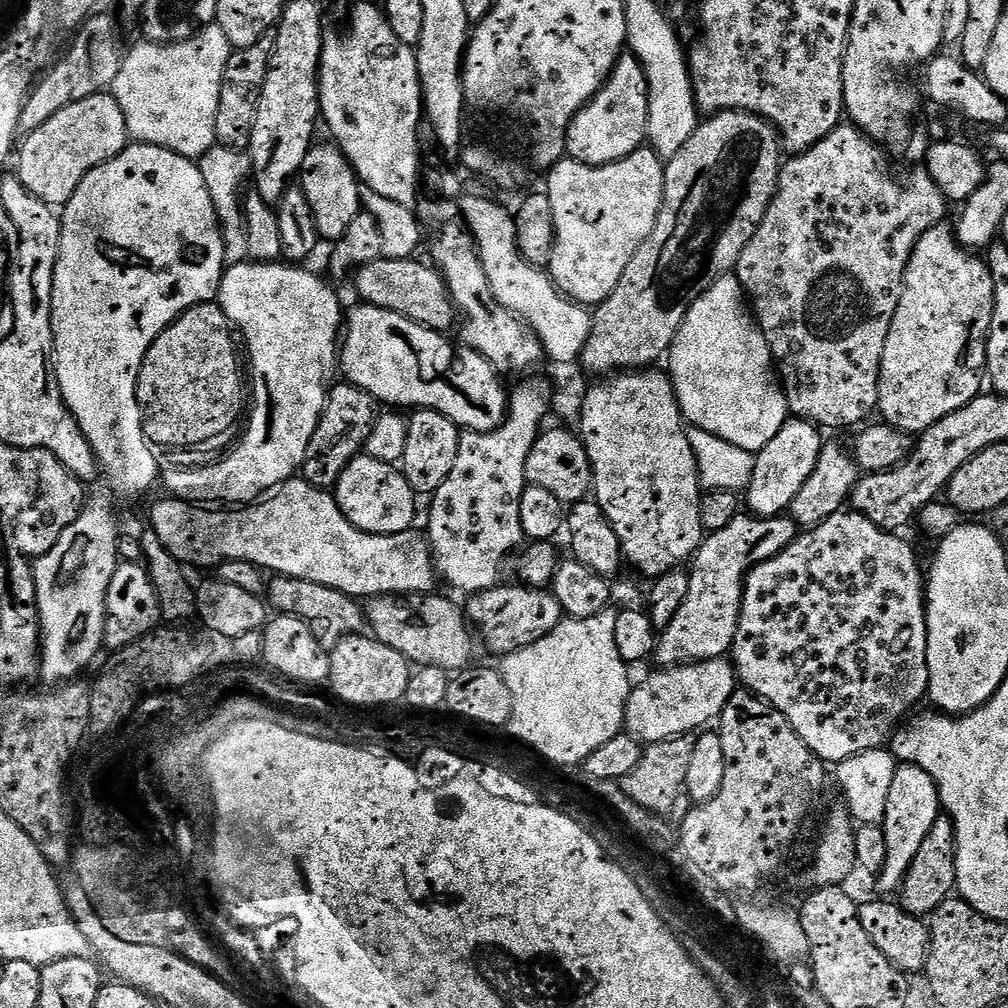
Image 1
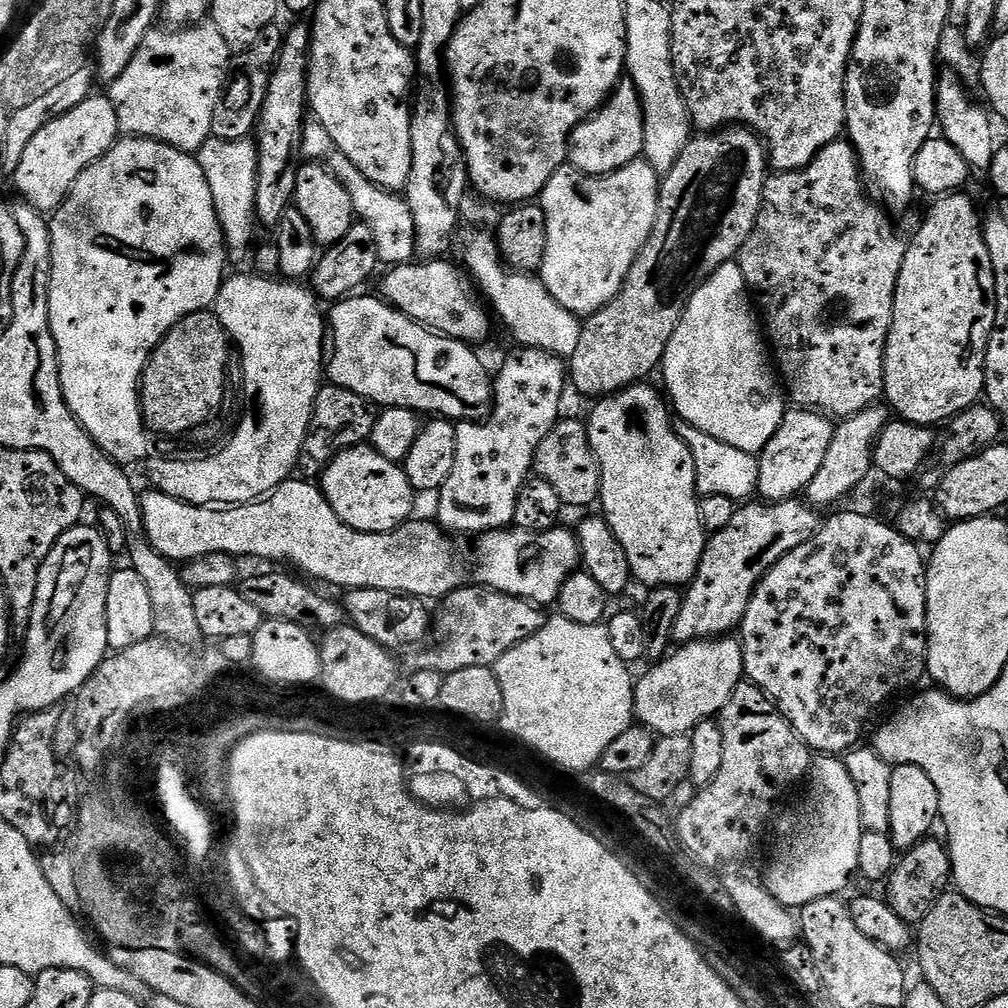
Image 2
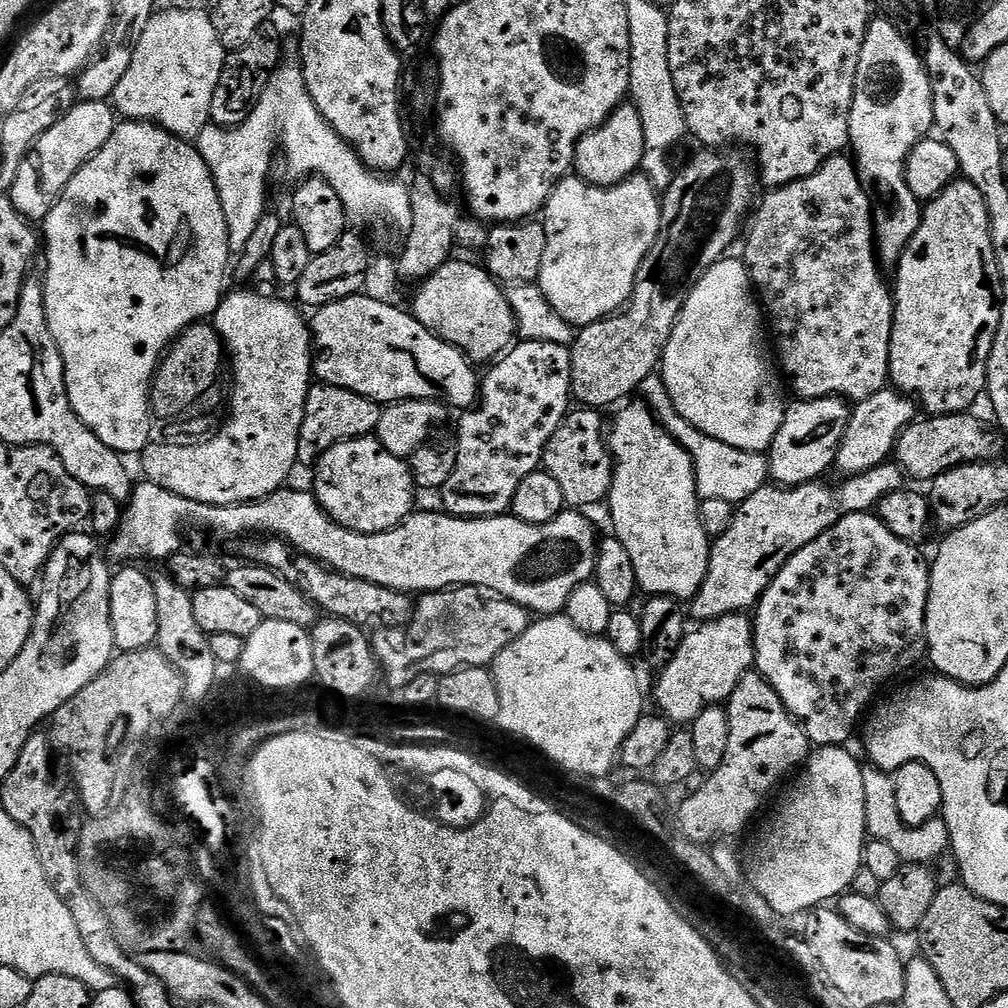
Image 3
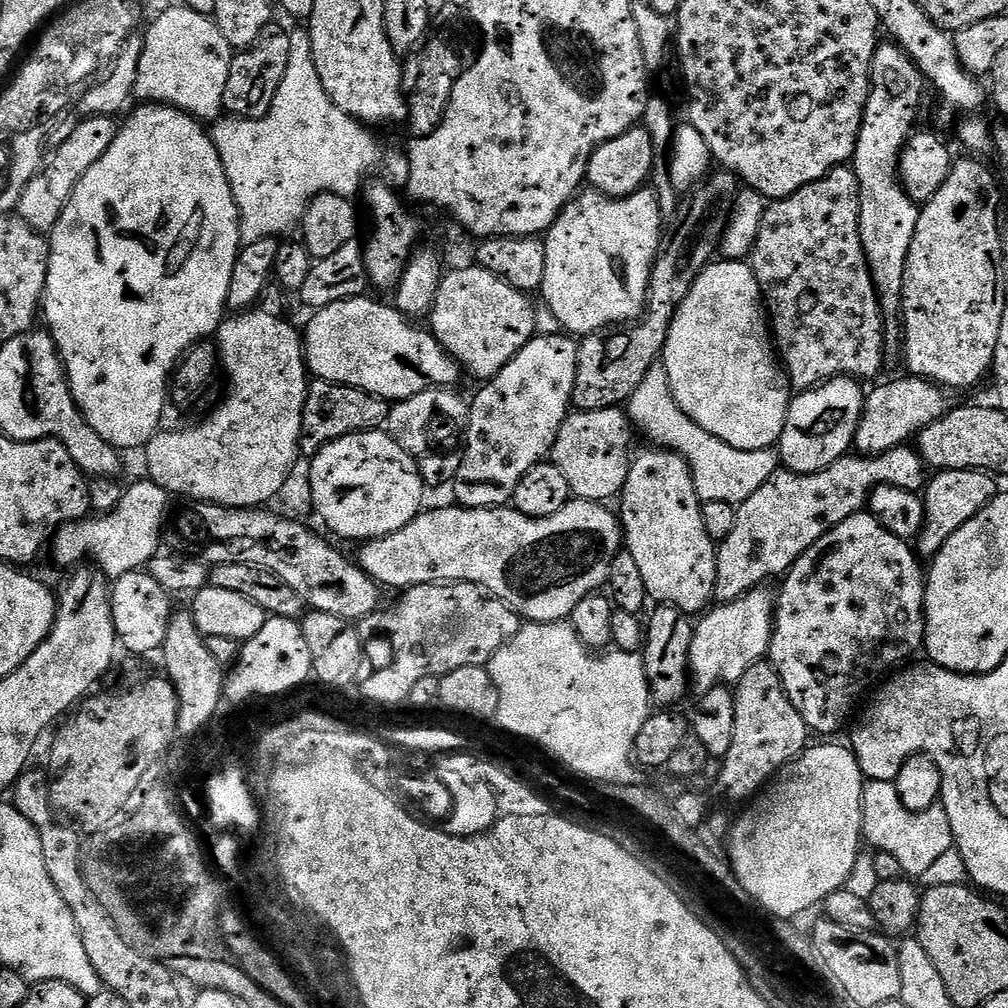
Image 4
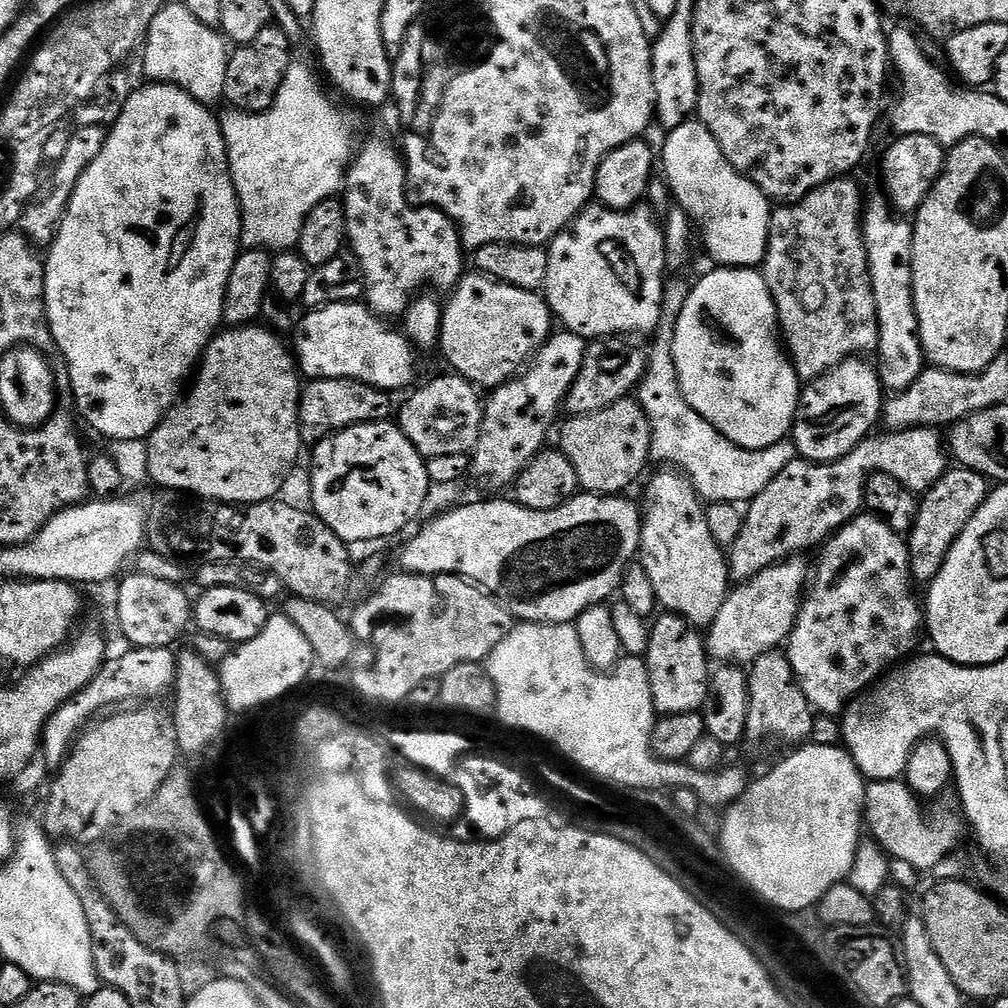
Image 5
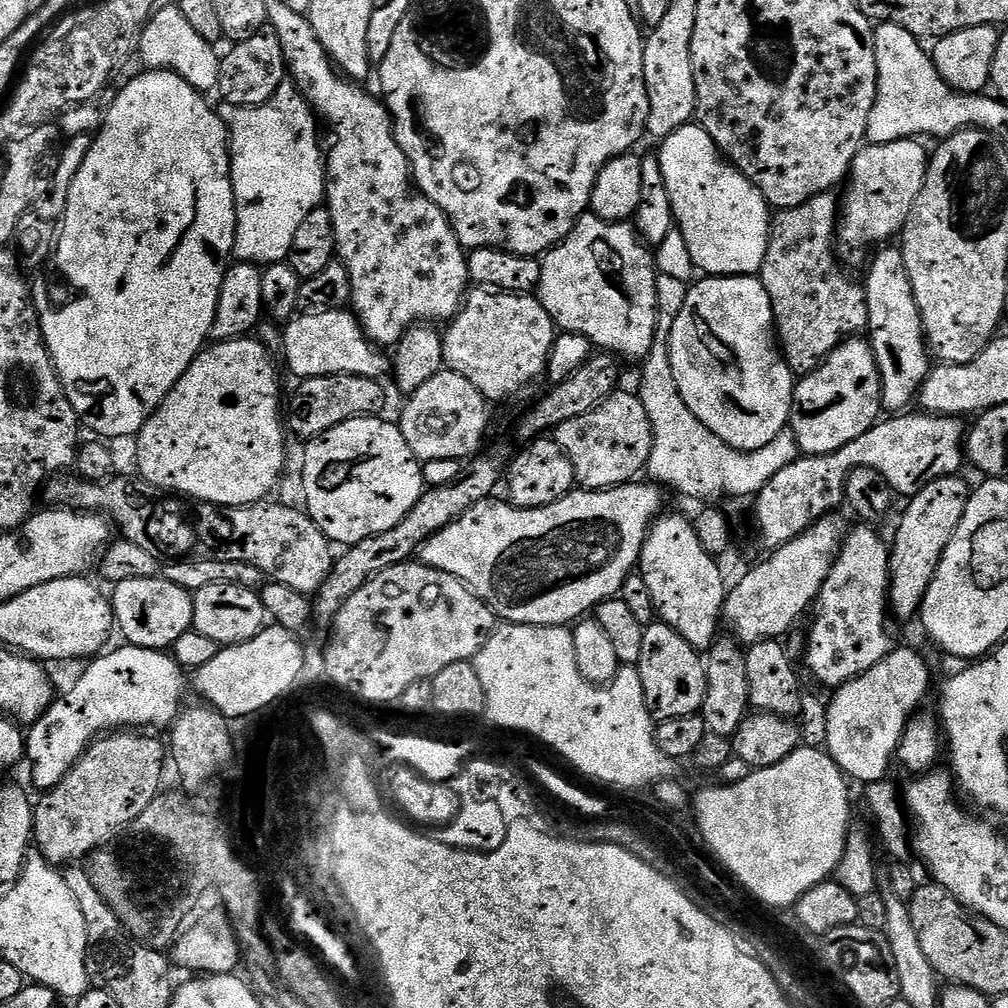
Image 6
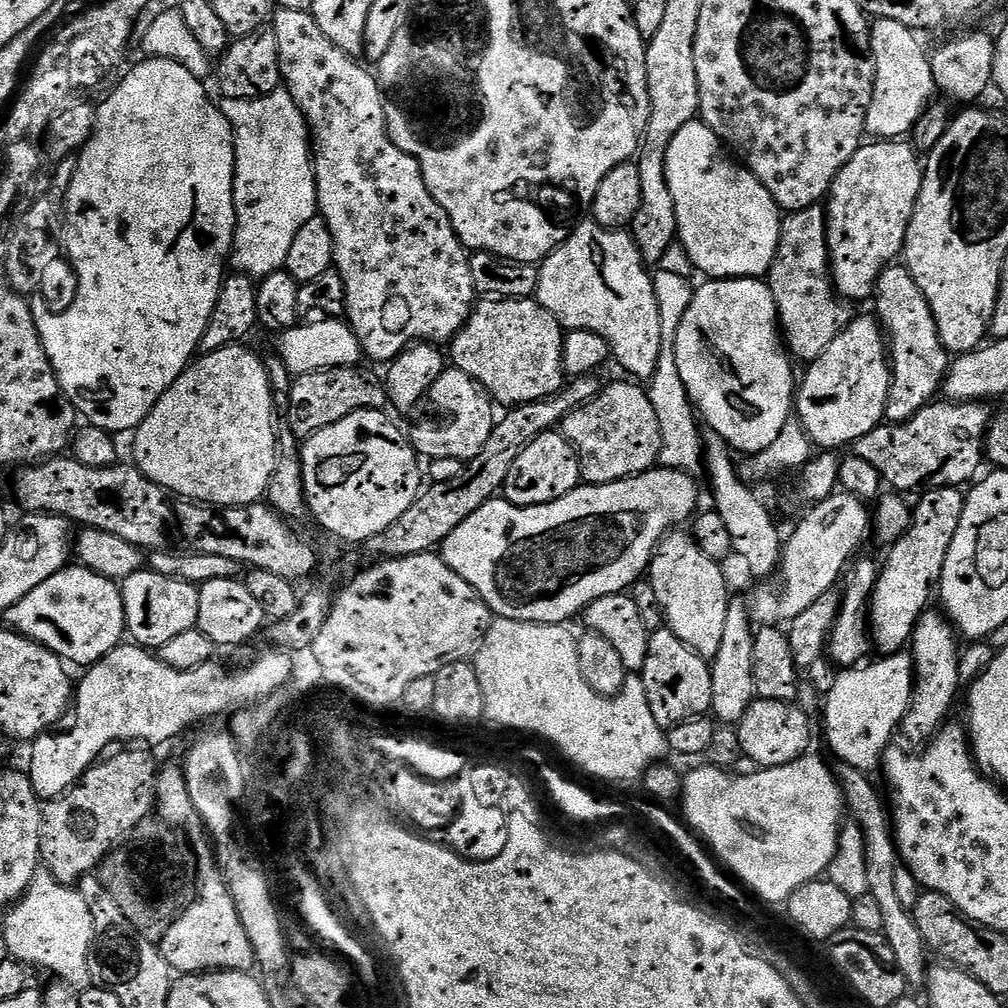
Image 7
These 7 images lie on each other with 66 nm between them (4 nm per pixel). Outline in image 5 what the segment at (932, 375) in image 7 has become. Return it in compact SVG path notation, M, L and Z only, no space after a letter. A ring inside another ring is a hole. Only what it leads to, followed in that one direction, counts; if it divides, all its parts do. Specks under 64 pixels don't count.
M883 195L880 196L872 196L869 200L867 197L862 212L862 231L868 255L868 277L878 314L874 367L881 385L895 394L905 392L924 373L926 361L920 348L920 327L912 301L912 225L894 211Z

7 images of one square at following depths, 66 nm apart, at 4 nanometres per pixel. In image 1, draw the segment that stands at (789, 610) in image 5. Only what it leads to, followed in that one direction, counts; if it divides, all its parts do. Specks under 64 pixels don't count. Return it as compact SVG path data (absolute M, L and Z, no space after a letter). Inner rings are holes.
M728 658L664 666L656 671L660 672L646 677L641 684L633 687L624 715L628 735L635 736L645 745L707 729L711 720L712 723L719 721L722 710L738 691L736 670Z

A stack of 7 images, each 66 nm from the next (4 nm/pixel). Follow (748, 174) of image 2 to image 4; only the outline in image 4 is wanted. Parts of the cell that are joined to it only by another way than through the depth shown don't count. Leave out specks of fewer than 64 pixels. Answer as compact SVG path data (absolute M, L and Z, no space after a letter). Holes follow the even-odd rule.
M716 170L687 193L676 212L672 229L667 229L656 261L652 264L648 302L643 316L615 330L601 330L579 341L578 370L574 382L572 408L581 412L615 408L623 405L638 390L638 382L646 378L646 370L661 359L668 331L686 294L705 268L713 263L726 217L738 195L737 177Z

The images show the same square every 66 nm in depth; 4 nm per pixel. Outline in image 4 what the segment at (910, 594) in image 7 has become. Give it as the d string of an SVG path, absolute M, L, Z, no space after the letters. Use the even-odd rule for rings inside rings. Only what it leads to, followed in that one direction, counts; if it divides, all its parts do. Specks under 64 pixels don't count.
M950 470L936 472L933 477L933 480L931 477L927 481L922 492L924 525L918 537L918 552L924 558L937 556L944 543L962 526L966 526L966 522L970 522L970 518L977 516L998 494L997 481L986 472Z

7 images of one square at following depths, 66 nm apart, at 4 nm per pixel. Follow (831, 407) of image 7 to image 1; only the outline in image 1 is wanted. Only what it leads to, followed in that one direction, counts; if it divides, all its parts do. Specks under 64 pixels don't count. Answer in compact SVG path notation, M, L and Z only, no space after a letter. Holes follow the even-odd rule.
M799 418L789 419L787 424L770 438L762 451L755 453L756 465L746 489L746 508L758 516L778 516L787 513L794 502L794 494L806 486L806 478L814 474L822 447L821 429Z

